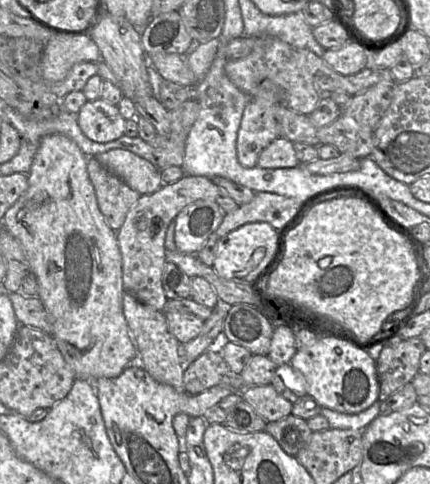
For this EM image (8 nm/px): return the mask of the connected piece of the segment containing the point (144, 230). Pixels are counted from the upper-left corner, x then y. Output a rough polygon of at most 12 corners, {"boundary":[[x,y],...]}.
{"boundary":[[203,176],[141,195],[116,231],[124,291],[163,311],[165,237],[187,205],[238,207]]}

